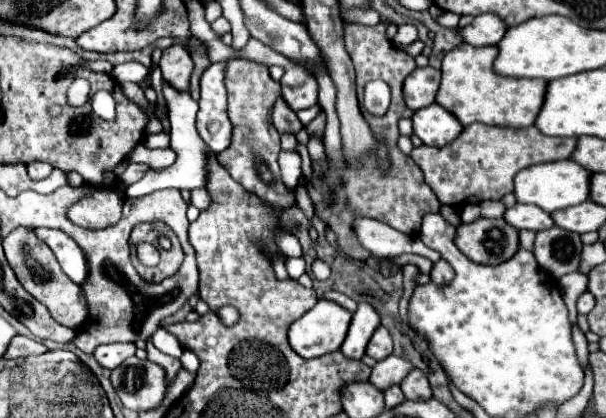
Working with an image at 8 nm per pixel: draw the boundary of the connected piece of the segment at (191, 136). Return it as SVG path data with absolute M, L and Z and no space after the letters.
M163 85L163 95L167 99L167 107L169 107L169 119L171 119L171 149L175 151L177 159L173 165L161 169L159 173L145 173L145 177L133 185L127 187L125 195L127 197L143 197L149 195L157 189L195 189L195 187L205 187L205 165L207 165L207 153L209 147L203 143L203 139L199 137L197 129L195 129L195 115L197 115L197 103L191 99L189 93L181 93L175 91L169 85Z

